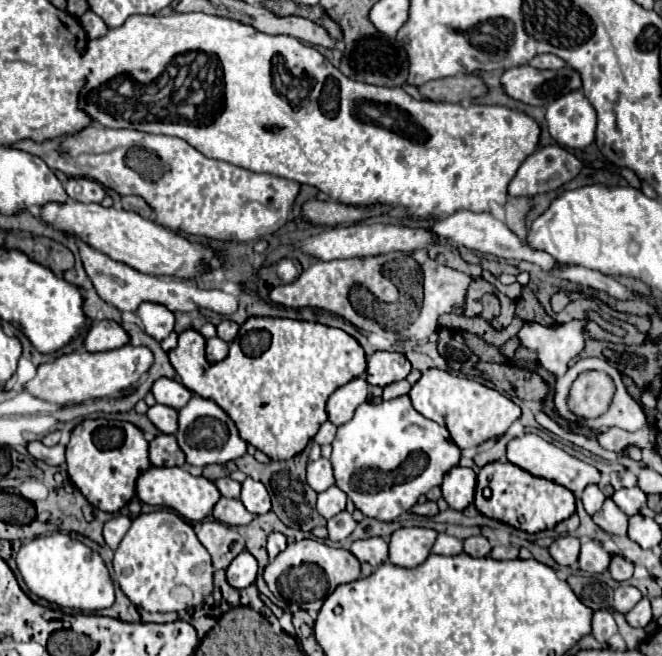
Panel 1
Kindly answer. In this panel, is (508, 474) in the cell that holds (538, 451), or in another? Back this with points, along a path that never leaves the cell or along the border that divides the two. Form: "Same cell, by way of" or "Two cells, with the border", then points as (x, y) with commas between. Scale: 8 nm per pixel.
Two cells, with the border (505, 460), (537, 478), (545, 478), (545, 480), (551, 480), (551, 482), (565, 486), (565, 488), (571, 490), (578, 497)

